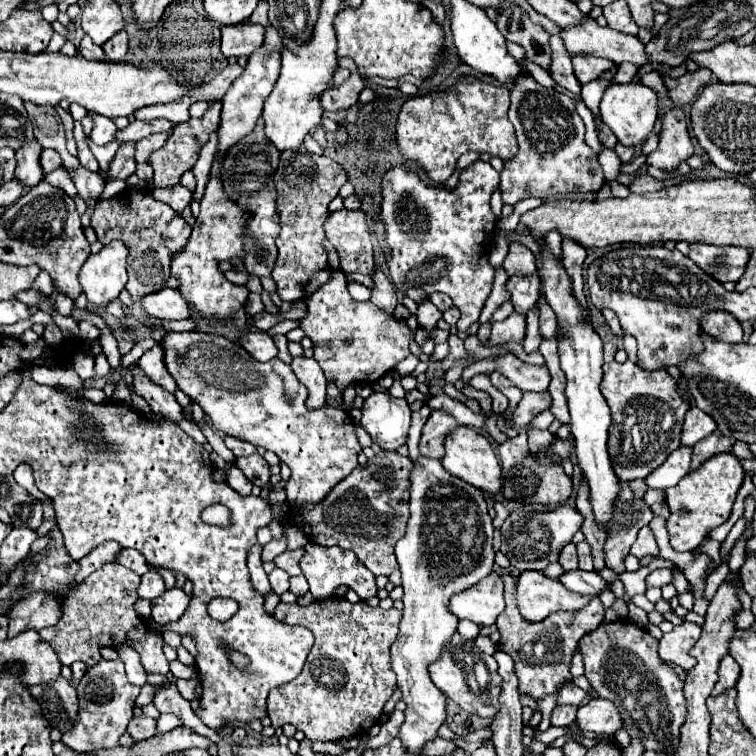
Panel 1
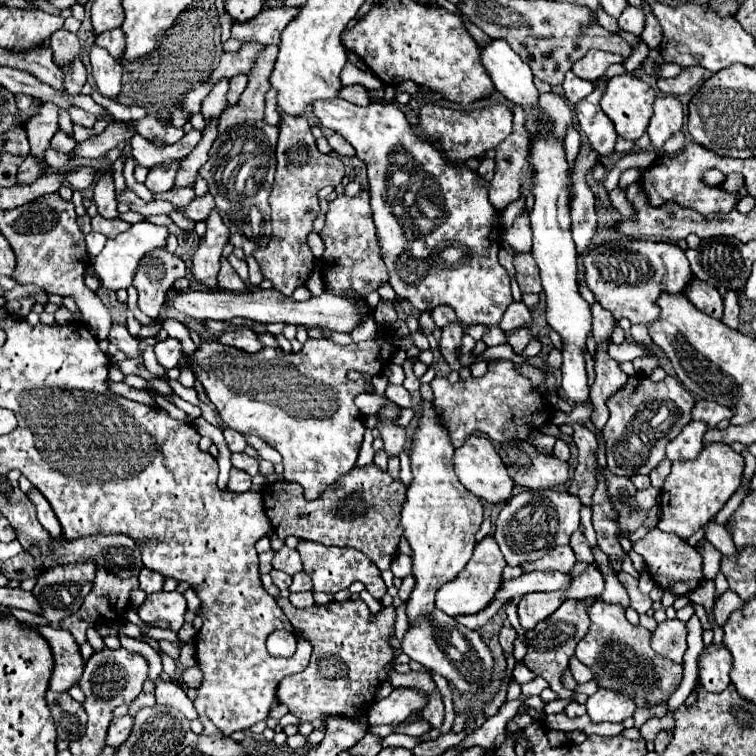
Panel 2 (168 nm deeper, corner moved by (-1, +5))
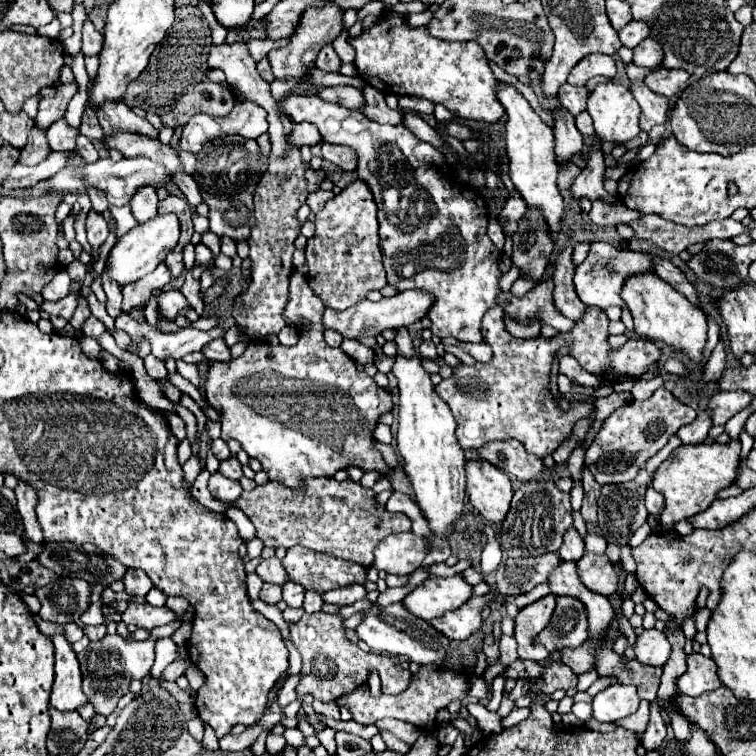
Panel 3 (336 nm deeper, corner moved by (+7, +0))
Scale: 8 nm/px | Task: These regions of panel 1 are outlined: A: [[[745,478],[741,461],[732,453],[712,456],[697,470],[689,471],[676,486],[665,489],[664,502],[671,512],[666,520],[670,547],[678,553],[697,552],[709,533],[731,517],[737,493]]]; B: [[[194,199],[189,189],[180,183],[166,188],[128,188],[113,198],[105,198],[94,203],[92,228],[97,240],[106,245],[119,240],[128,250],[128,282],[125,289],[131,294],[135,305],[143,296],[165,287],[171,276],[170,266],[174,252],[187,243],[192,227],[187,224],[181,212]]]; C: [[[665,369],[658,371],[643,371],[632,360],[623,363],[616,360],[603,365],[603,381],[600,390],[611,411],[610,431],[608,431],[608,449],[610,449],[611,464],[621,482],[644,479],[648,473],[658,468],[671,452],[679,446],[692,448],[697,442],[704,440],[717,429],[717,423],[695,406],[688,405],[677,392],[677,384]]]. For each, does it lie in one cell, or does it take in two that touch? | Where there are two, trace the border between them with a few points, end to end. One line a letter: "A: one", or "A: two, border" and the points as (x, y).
A: one
B: two, border (152, 188), (151, 192), (157, 199), (168, 203), (180, 213)
C: two, border (690, 405), (683, 416), (679, 435), (680, 445)

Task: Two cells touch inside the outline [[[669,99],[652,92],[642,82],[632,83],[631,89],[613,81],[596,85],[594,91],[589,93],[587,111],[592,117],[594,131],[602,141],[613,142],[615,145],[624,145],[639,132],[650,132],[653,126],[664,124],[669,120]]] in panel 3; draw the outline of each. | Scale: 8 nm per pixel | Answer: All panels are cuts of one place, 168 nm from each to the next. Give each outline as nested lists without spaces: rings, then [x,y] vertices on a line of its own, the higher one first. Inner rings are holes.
[[[613,81],[596,85],[594,91],[589,93],[587,99],[587,111],[592,117],[594,131],[602,141],[613,142],[615,145],[624,145],[641,132],[641,108],[636,103],[631,89]]]
[[[644,81],[632,83],[631,92],[641,108],[641,131],[648,133],[653,126],[664,124],[669,120],[668,98],[652,92]]]

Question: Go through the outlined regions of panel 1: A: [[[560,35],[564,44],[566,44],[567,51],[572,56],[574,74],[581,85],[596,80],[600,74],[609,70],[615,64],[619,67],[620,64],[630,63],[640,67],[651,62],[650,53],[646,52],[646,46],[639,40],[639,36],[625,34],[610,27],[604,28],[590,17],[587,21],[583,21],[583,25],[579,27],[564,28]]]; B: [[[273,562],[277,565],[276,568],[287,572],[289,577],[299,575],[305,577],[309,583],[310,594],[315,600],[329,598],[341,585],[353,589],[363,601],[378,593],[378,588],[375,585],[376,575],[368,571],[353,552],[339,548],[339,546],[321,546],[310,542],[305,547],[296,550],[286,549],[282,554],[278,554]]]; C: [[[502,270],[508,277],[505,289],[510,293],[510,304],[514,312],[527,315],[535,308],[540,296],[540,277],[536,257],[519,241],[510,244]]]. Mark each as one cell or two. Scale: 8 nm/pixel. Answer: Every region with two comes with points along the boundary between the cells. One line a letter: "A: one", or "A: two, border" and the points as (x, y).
A: two, border (573, 57), (578, 52), (588, 53), (590, 55), (606, 57), (614, 64)
B: two, border (305, 547), (304, 554), (299, 560), (302, 574)
C: two, border (537, 273), (530, 273), (528, 275), (516, 274), (508, 277)

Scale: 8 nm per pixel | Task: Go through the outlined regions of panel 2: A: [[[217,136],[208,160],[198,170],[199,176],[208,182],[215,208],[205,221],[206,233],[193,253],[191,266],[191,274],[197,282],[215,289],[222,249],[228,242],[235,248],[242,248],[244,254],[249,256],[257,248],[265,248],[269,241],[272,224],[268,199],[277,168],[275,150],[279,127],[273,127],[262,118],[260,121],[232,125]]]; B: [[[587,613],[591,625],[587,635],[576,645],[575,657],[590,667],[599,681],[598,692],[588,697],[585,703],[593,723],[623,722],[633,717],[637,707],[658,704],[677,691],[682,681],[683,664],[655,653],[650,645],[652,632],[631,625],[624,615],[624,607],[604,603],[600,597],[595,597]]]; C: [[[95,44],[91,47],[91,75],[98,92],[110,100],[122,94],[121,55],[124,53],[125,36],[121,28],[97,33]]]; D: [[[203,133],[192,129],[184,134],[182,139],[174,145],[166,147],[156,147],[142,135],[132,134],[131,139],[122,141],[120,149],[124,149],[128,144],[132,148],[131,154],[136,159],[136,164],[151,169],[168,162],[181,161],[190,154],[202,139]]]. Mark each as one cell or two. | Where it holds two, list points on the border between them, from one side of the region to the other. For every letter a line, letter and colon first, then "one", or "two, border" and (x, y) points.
A: two, border (216, 208), (217, 213), (229, 230), (229, 241)
B: two, border (599, 687), (602, 686), (626, 692), (633, 698), (637, 706)
C: two, border (95, 43), (97, 46), (101, 46), (113, 58), (120, 61)
D: one

